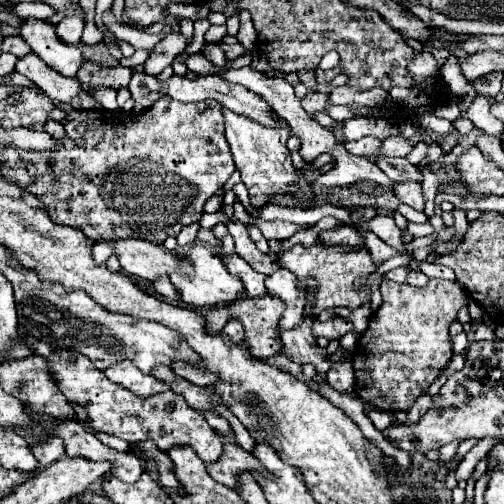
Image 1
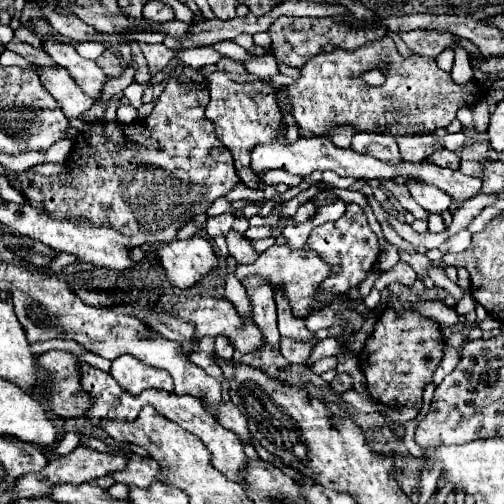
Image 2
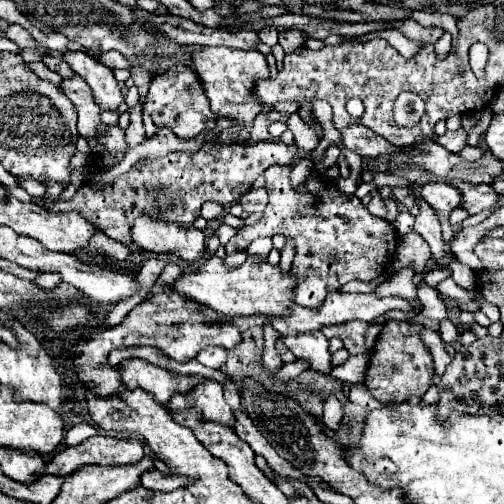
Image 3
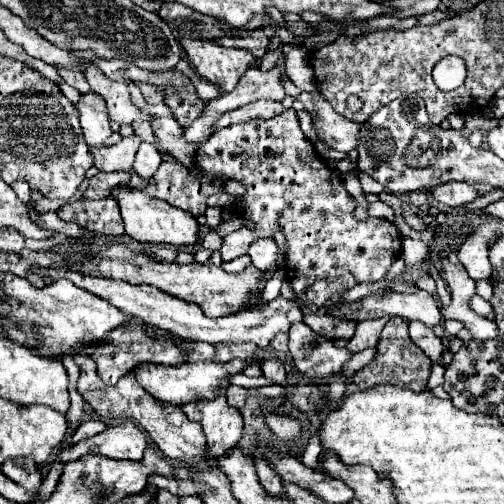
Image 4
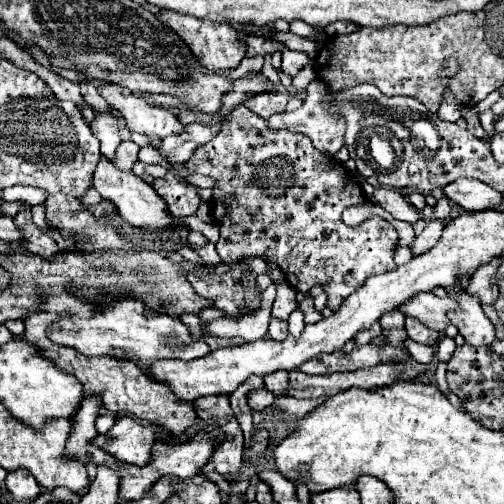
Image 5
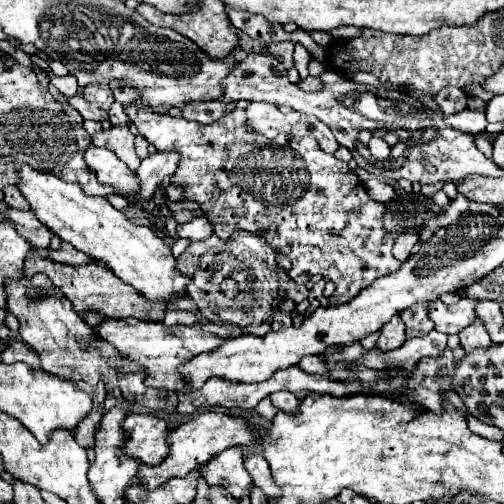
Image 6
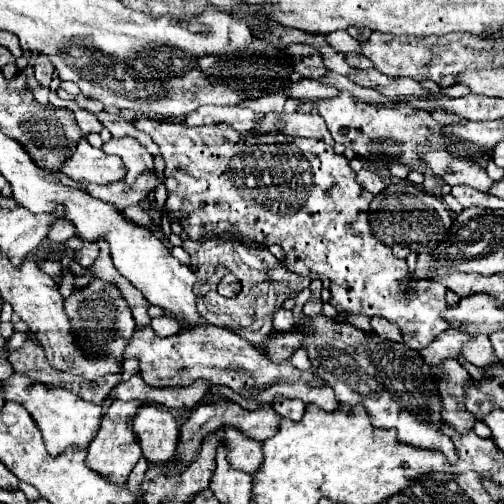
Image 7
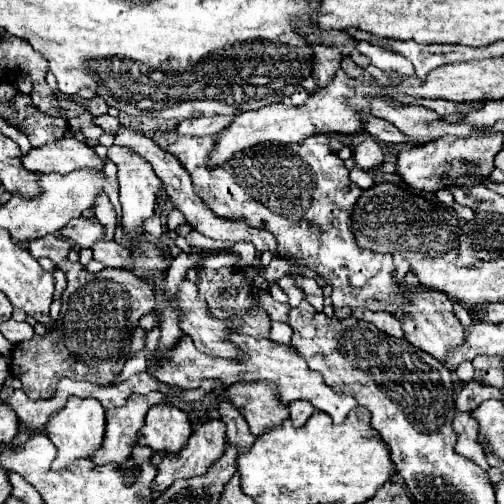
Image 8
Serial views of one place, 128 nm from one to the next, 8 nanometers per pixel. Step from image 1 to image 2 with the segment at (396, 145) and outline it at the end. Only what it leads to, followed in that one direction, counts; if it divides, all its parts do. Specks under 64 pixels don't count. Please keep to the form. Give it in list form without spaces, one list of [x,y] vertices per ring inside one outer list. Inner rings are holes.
[[[404,136],[404,138],[398,138],[396,142],[402,158],[408,162],[422,162],[426,156],[440,150],[440,146],[436,144],[436,136],[420,136],[420,138]]]

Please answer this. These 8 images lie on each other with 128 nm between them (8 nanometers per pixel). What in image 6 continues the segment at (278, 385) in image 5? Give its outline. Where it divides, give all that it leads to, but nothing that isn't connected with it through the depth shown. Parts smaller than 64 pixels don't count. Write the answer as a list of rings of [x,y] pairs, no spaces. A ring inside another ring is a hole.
[[[280,390],[280,392],[274,392],[274,394],[270,394],[270,400],[272,400],[272,404],[278,408],[278,410],[282,410],[282,412],[298,412],[298,406],[300,406],[300,400],[292,394],[292,392],[288,392],[288,390]]]

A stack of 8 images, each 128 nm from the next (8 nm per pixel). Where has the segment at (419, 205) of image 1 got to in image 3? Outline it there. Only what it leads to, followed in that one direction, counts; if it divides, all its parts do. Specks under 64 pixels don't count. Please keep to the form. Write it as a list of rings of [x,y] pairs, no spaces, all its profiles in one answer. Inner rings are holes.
[[[426,184],[420,188],[420,196],[434,208],[438,214],[442,227],[442,236],[445,244],[450,245],[454,237],[454,229],[449,223],[450,212],[460,204],[462,194],[458,188],[450,184]]]

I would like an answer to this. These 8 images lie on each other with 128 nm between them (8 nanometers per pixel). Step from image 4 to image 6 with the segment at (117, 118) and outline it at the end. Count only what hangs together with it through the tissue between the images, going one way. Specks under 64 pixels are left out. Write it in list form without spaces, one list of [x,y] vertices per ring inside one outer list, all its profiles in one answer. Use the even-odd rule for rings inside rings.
[[[126,104],[124,112],[128,114],[130,122],[136,124],[138,132],[156,146],[156,150],[178,150],[182,154],[172,182],[184,186],[186,200],[200,204],[200,210],[208,216],[214,234],[220,240],[230,238],[234,230],[246,230],[262,236],[276,252],[282,252],[290,258],[292,266],[288,276],[296,284],[306,284],[316,272],[326,274],[336,284],[336,292],[330,296],[332,306],[346,304],[362,288],[372,284],[376,276],[384,276],[400,268],[402,263],[392,256],[392,244],[398,234],[384,232],[382,218],[386,206],[374,202],[358,176],[350,174],[352,170],[348,164],[338,160],[334,154],[322,152],[312,136],[278,136],[276,140],[268,140],[246,126],[246,110],[242,108],[234,108],[218,122],[206,126],[190,122],[182,116],[174,118],[170,114],[158,114],[136,104]]]

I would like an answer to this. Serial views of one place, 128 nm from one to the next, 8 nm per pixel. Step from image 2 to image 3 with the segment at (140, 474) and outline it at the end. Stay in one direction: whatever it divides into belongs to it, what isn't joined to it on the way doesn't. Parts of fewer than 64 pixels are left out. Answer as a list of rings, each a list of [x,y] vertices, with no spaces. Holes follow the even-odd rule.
[[[150,470],[144,472],[140,476],[140,486],[154,490],[154,492],[170,492],[176,488],[184,488],[190,480],[184,476],[176,476],[176,474],[162,474],[158,470]]]

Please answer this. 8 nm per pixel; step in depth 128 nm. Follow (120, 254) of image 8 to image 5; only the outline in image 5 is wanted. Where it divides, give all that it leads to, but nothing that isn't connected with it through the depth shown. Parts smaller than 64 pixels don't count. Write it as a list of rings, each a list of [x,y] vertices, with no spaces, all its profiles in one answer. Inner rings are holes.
[[[24,204],[24,210],[14,218],[16,220],[16,228],[20,228],[24,242],[20,242],[28,252],[40,254],[44,258],[50,258],[54,252],[64,252],[64,250],[72,250],[74,244],[70,238],[64,238],[57,229],[40,231],[40,228],[32,222],[32,214],[30,214],[30,206]]]

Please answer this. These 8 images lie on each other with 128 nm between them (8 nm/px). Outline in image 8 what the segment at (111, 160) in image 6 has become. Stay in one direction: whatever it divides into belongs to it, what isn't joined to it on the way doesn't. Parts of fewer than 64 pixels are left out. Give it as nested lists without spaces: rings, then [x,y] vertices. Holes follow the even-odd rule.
[[[64,138],[44,148],[34,148],[22,156],[22,164],[30,172],[40,174],[68,174],[80,168],[104,170],[104,160],[84,142],[76,138]]]

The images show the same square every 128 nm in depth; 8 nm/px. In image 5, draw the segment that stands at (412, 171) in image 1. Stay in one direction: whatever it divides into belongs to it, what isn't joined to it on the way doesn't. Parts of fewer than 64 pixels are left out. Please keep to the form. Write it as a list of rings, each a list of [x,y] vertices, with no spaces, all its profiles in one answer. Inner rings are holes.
[[[314,80],[308,84],[306,88],[308,96],[304,98],[304,104],[294,110],[294,112],[284,112],[284,114],[276,114],[272,118],[268,118],[268,124],[270,128],[288,128],[288,130],[294,130],[298,134],[304,134],[312,140],[312,144],[328,154],[328,156],[334,156],[342,146],[344,146],[344,116],[340,116],[340,112],[336,112],[336,106],[328,104],[324,106],[324,96],[326,96],[326,84],[320,82],[320,80]]]

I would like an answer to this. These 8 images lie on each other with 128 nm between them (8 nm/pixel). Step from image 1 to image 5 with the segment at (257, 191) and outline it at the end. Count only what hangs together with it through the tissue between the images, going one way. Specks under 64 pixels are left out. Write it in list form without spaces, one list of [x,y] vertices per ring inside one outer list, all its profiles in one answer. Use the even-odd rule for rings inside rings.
[[[164,10],[156,18],[160,22],[164,22],[166,26],[170,26],[188,44],[188,48],[192,50],[192,54],[196,56],[196,60],[198,60],[200,66],[204,66],[204,68],[208,68],[212,72],[236,68],[240,64],[240,60],[246,56],[246,44],[242,44],[238,40],[236,30],[230,24],[190,18],[190,16],[172,12],[172,10]]]

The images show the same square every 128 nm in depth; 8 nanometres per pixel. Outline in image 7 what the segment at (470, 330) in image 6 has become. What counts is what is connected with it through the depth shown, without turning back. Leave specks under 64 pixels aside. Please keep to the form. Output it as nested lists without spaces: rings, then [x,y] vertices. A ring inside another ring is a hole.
[[[480,334],[480,336],[472,336],[472,340],[468,344],[464,344],[462,356],[478,368],[488,368],[488,366],[492,366],[492,360],[494,360],[494,348],[492,348],[488,336]]]

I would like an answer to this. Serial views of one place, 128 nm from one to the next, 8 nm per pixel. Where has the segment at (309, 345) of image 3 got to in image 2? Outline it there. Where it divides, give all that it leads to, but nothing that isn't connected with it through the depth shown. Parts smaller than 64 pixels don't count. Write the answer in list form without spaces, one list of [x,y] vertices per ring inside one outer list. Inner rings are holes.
[[[281,283],[274,291],[277,307],[277,323],[280,334],[286,336],[286,338],[302,340],[302,342],[318,342],[318,340],[314,338],[314,334],[308,332],[308,328],[304,328],[304,320],[296,320],[296,318],[292,316],[291,307],[283,295],[280,285]]]

